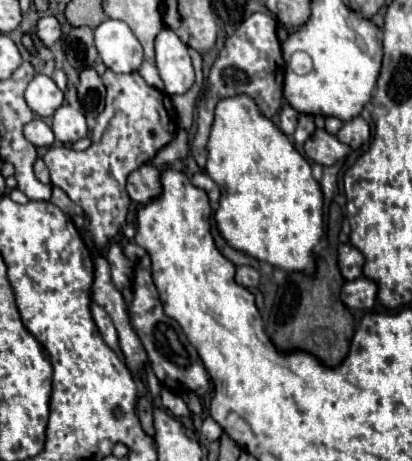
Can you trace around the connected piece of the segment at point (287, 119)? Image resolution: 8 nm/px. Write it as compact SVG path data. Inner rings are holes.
M285 106L285 108L281 110L281 122L279 122L279 128L281 128L287 136L293 136L295 126L297 126L297 118L299 118L299 112L295 112L291 106Z

